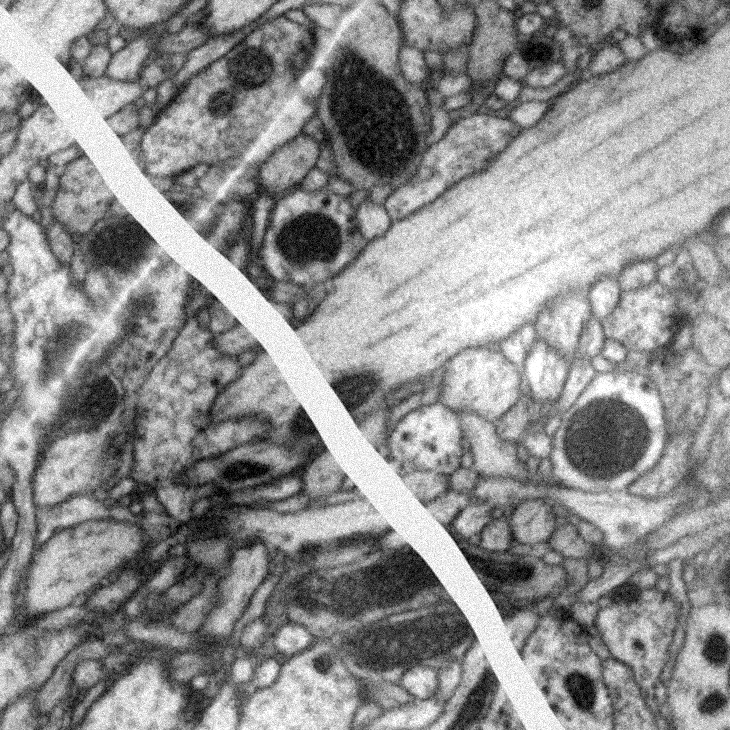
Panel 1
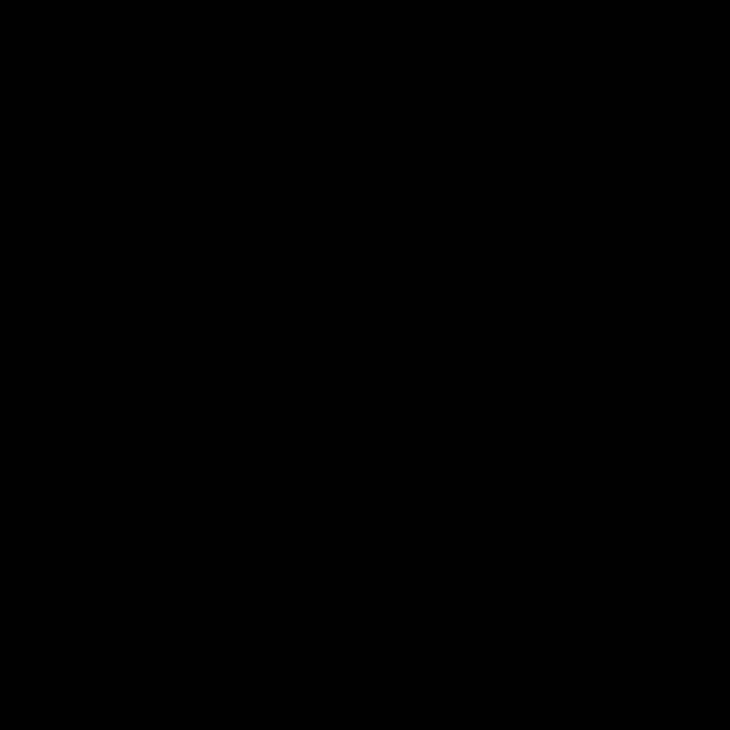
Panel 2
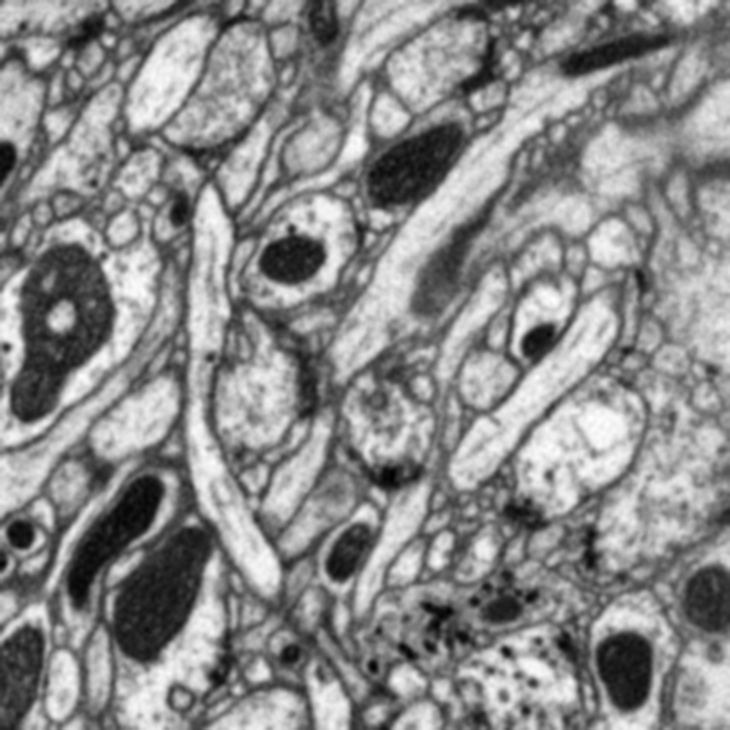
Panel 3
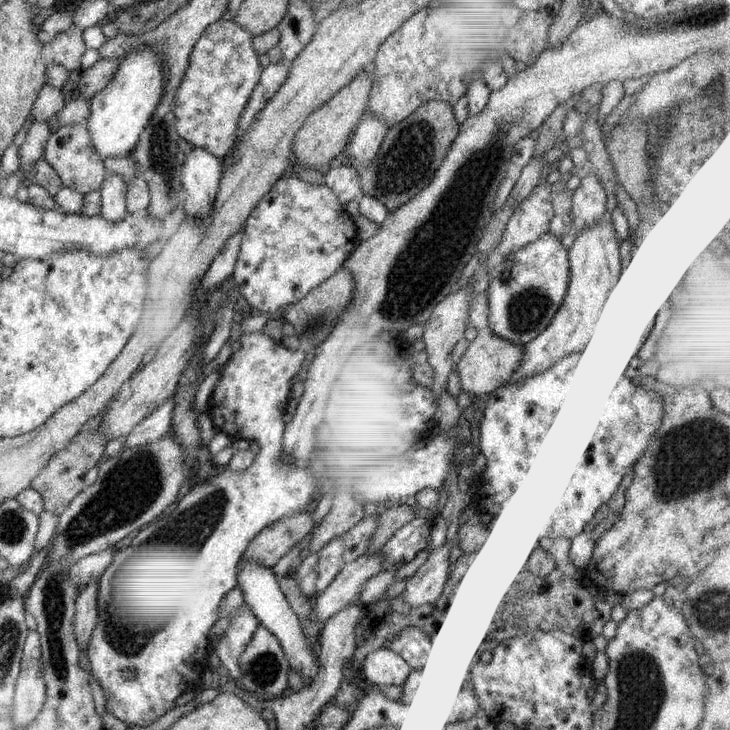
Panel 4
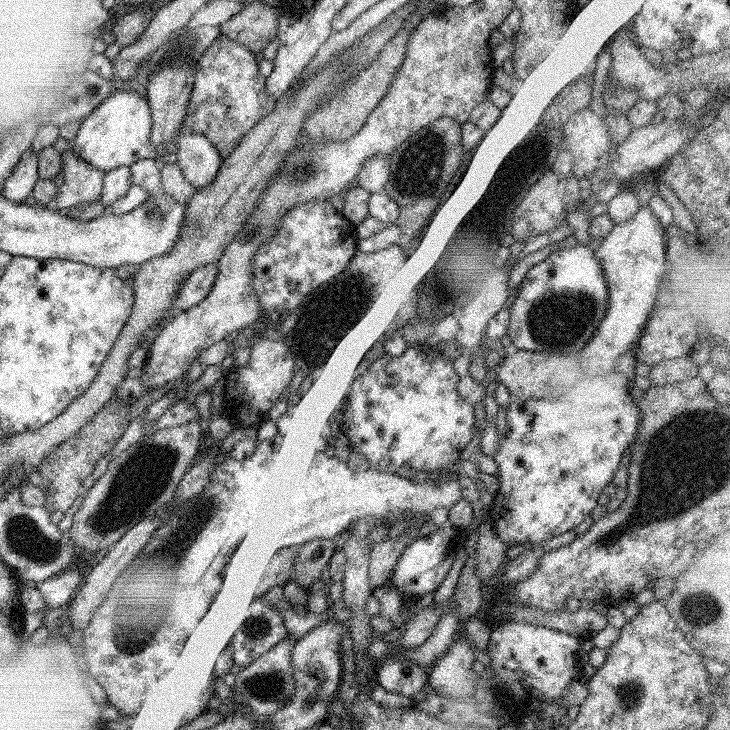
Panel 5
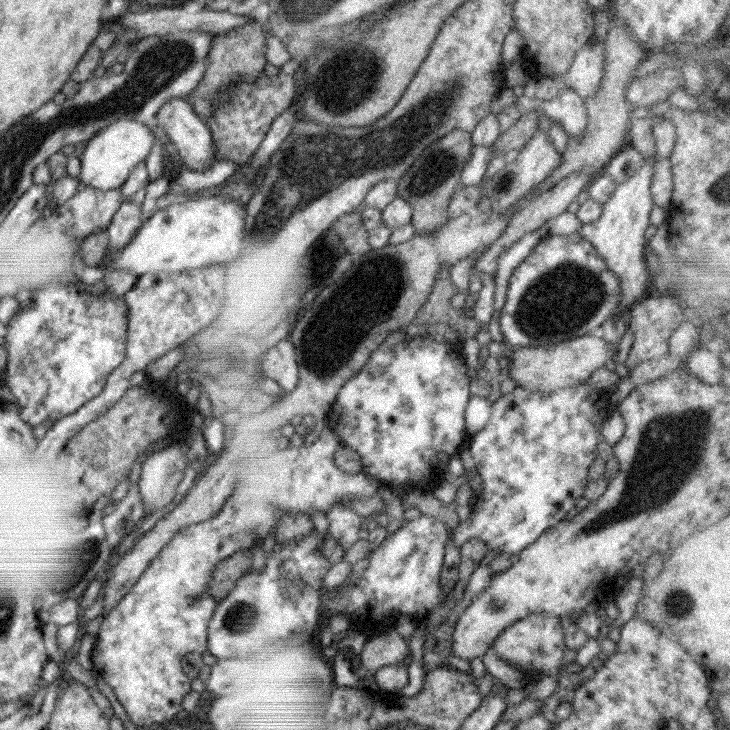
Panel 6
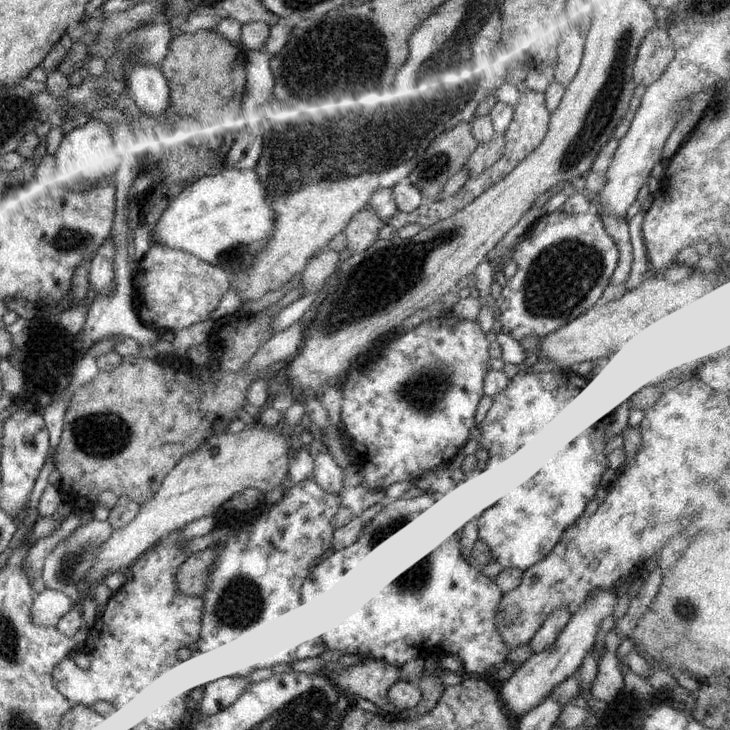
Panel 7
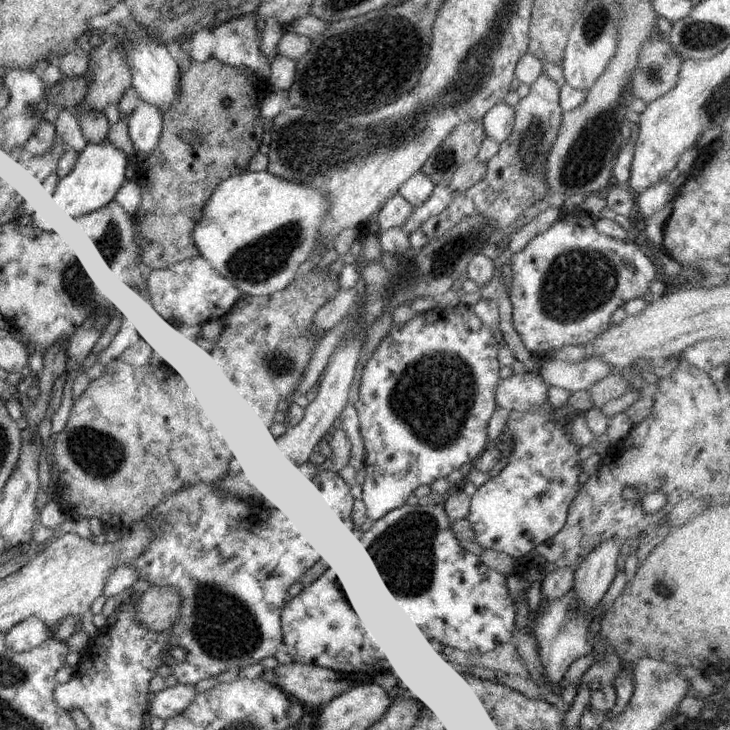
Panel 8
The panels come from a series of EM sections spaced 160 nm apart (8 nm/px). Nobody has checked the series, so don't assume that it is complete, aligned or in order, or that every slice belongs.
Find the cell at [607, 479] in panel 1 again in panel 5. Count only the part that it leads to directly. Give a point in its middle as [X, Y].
[558, 454]

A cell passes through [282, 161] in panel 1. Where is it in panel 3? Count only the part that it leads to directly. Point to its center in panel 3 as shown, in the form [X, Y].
[310, 150]

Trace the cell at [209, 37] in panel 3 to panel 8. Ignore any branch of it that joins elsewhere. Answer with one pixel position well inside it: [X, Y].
[98, 173]

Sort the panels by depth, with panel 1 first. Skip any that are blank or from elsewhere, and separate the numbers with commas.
1, 3, 4, 5, 6, 7, 8

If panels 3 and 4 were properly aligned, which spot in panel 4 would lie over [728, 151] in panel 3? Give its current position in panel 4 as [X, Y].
[706, 138]

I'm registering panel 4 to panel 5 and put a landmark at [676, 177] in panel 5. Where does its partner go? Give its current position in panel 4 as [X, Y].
[640, 155]

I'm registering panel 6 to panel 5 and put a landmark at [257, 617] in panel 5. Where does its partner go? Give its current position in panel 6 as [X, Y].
[246, 610]

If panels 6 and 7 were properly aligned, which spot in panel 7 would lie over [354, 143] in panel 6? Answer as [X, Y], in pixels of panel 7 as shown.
[355, 130]

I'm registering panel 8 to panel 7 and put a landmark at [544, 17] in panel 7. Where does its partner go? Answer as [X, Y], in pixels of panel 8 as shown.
[570, 19]

